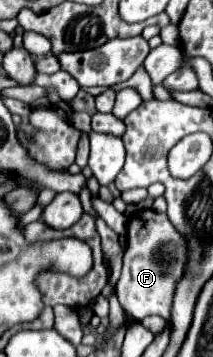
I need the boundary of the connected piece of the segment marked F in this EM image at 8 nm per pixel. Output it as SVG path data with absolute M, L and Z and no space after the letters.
M141 209L127 223L127 249L123 255L123 273L117 281L117 297L125 313L135 321L149 315L159 315L163 319L171 317L173 297L177 283L185 275L189 261L189 243L181 231L167 219L165 213L153 209Z

